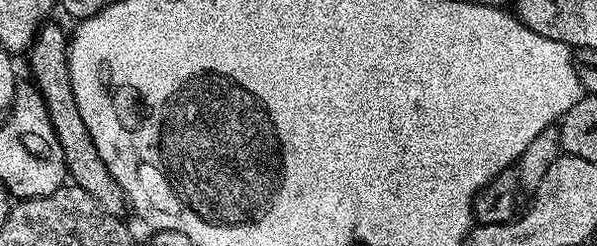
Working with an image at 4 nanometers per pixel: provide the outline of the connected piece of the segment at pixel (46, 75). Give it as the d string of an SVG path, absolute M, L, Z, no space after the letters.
M43 23L29 46L31 76L29 79L44 98L44 106L48 110L52 130L56 130L60 150L64 150L66 175L72 181L73 187L92 194L92 198L96 198L96 202L108 214L121 217L123 215L122 204L124 208L122 181L112 178L108 166L104 166L104 158L99 155L98 145L92 138L92 134L88 134L88 126L84 126L84 118L80 118L80 110L72 94L68 32L65 32L60 25L50 23Z

